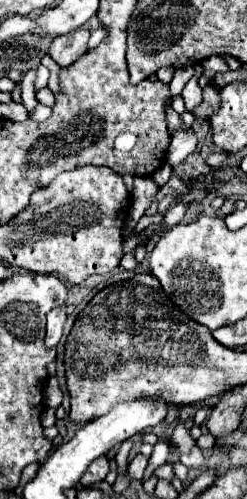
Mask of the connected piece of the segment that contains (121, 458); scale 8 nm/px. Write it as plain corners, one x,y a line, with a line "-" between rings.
128,439
122,442
120,449
115,456
115,460
118,466
118,473
122,474
125,472
128,464
128,454
133,446
132,442

